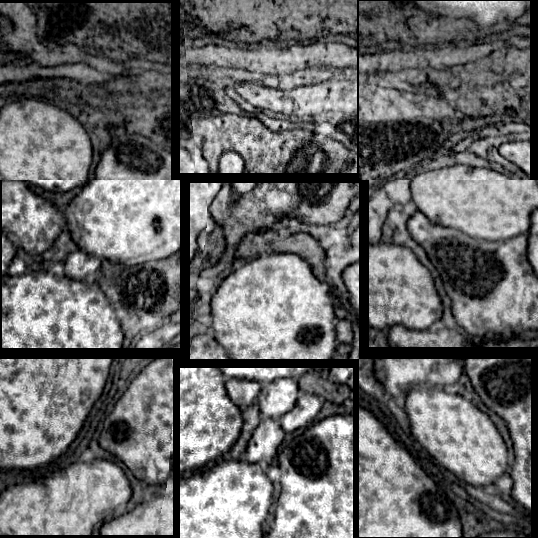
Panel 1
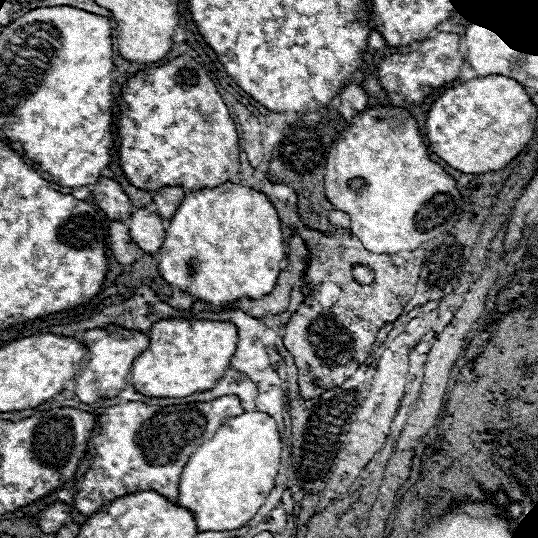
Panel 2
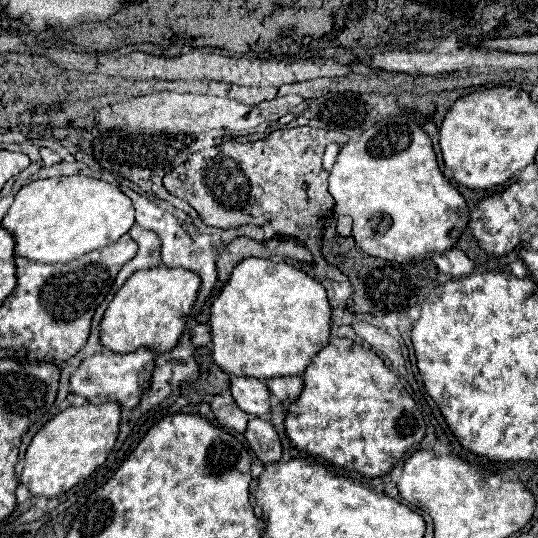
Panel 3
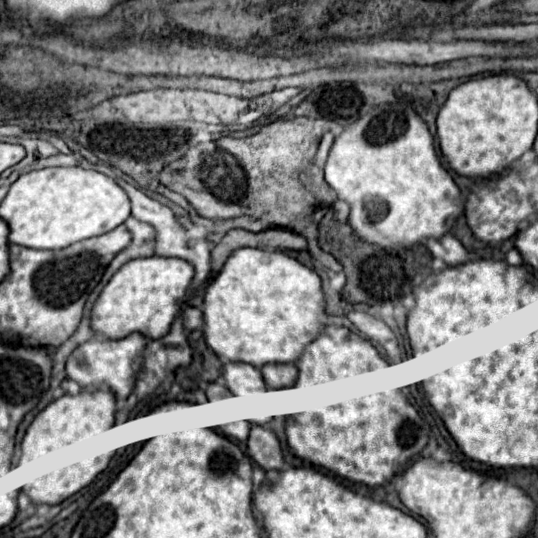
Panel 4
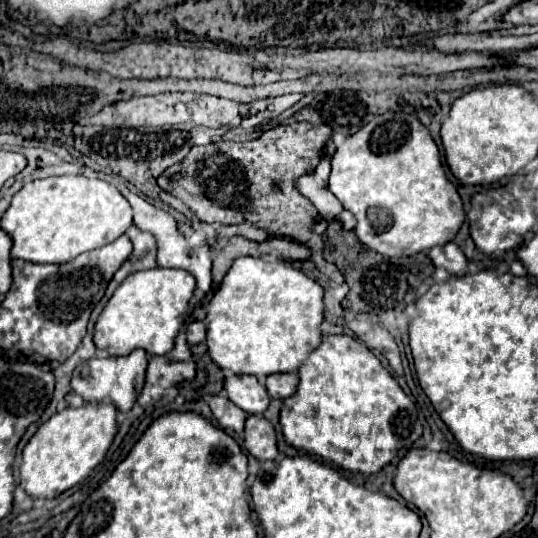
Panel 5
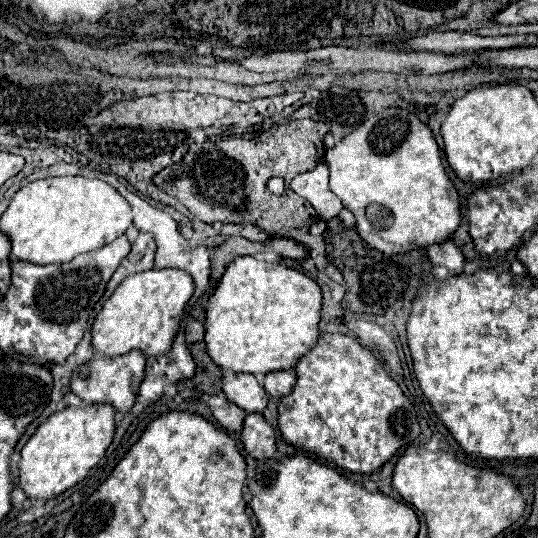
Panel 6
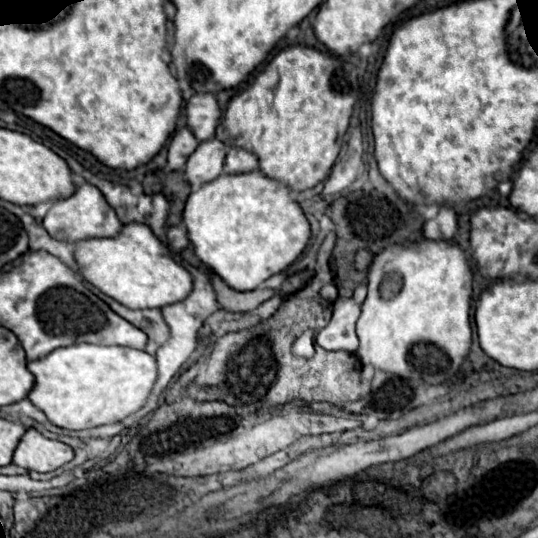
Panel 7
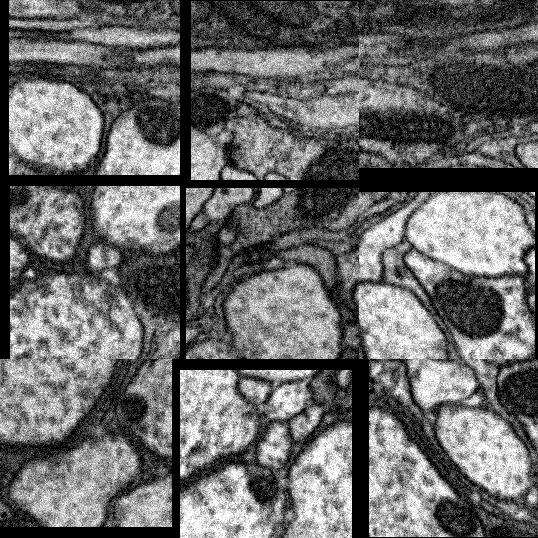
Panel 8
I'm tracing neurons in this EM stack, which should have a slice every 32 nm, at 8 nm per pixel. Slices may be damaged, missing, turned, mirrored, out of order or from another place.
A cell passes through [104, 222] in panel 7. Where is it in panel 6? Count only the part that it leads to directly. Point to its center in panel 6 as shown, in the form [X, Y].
[114, 381]

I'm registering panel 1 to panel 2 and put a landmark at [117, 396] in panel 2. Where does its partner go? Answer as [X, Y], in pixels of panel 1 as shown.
[458, 331]

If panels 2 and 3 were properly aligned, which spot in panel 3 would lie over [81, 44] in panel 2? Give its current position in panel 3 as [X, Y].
[393, 534]

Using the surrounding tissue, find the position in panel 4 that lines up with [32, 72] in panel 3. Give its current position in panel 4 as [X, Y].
[30, 67]

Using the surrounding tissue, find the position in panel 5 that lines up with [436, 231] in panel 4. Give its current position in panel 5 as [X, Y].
[440, 242]

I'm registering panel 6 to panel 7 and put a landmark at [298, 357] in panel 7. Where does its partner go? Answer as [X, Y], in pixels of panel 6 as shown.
[266, 177]

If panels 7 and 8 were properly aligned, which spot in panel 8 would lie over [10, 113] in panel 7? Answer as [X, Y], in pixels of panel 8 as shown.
[471, 501]

